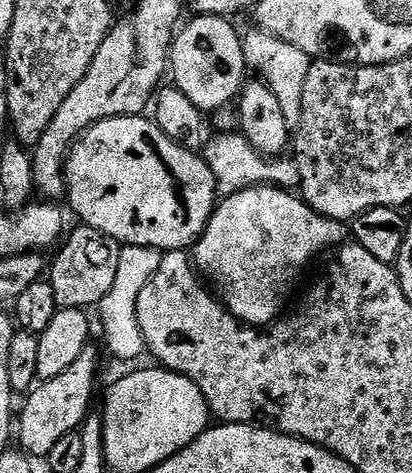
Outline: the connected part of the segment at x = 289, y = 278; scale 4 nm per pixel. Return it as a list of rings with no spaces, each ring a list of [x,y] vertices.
[[[258,184],[253,188],[242,189],[239,192],[229,195],[215,207],[214,213],[210,216],[210,221],[207,222],[205,230],[203,230],[201,236],[198,237],[198,243],[193,245],[192,256],[196,261],[196,267],[199,273],[207,274],[206,272],[210,272],[211,281],[209,280],[209,283],[213,285],[222,303],[225,304],[228,311],[230,311],[236,319],[251,326],[265,326],[273,324],[275,320],[279,319],[280,313],[283,311],[281,308],[285,306],[286,299],[289,298],[290,291],[293,290],[294,283],[298,280],[298,275],[309,266],[310,260],[316,259],[325,248],[331,247],[330,249],[333,249],[335,246],[341,245],[343,241],[347,239],[347,236],[348,228],[343,221],[321,216],[316,210],[312,210],[312,206],[306,204],[306,201],[302,199],[301,195],[295,194],[285,187],[278,187],[276,184]]]

